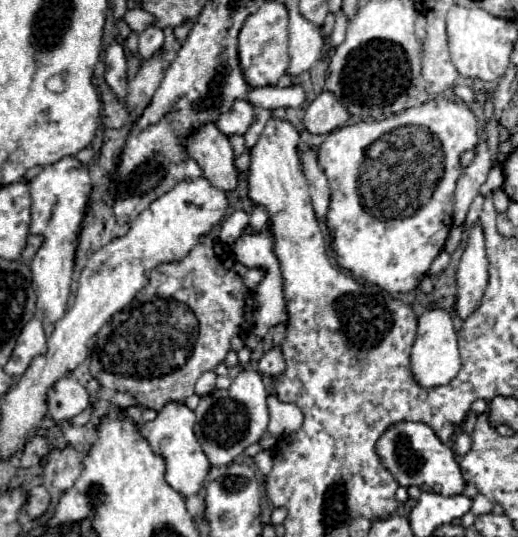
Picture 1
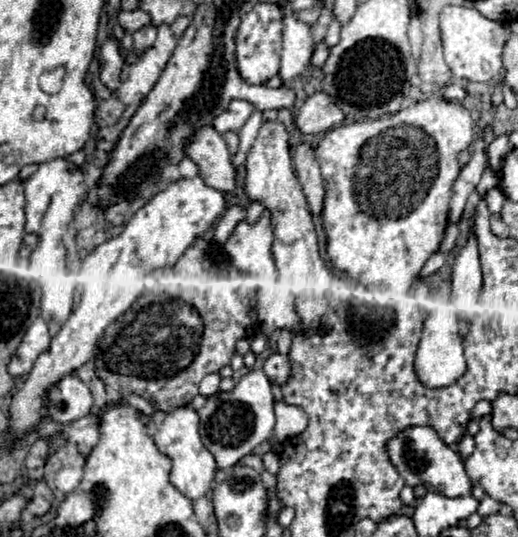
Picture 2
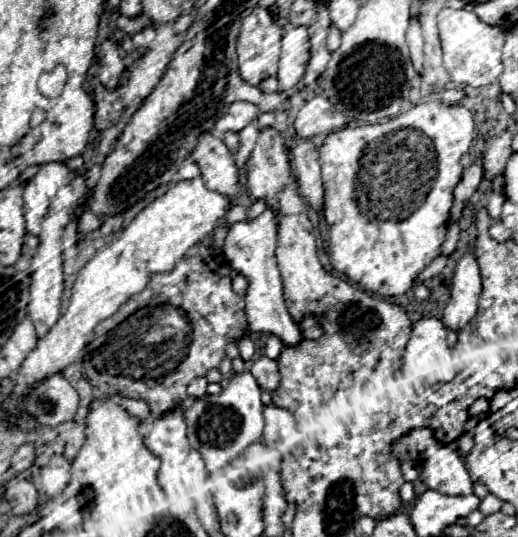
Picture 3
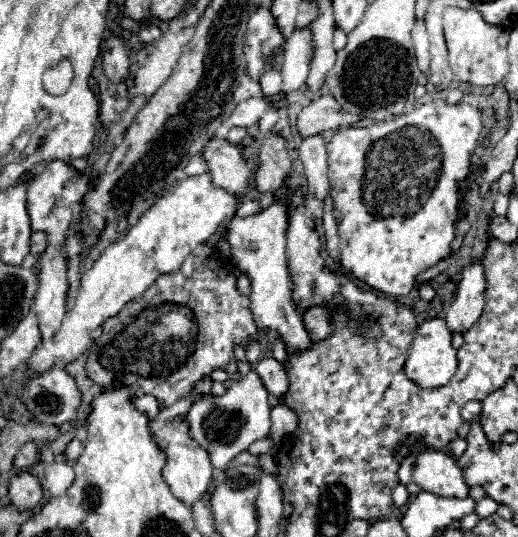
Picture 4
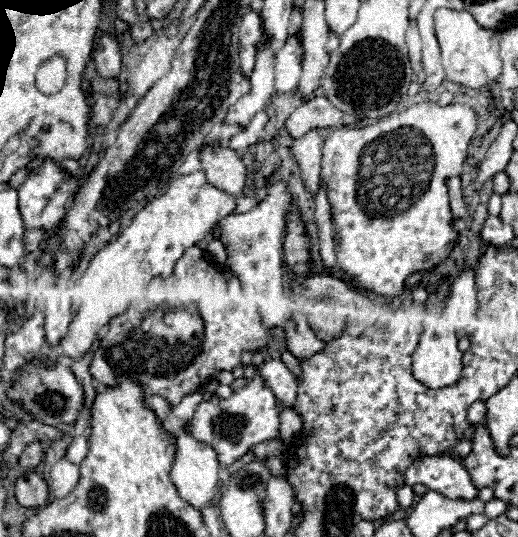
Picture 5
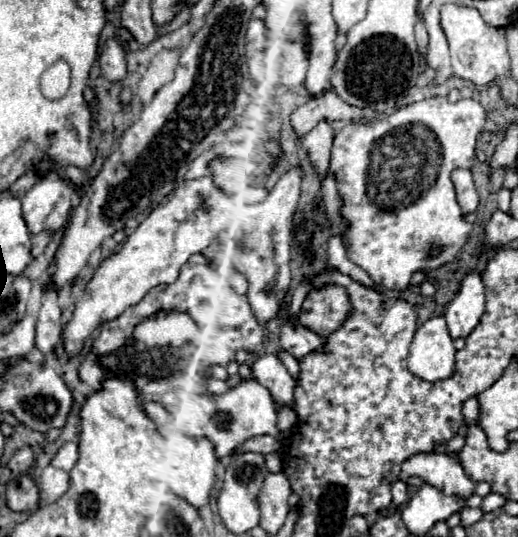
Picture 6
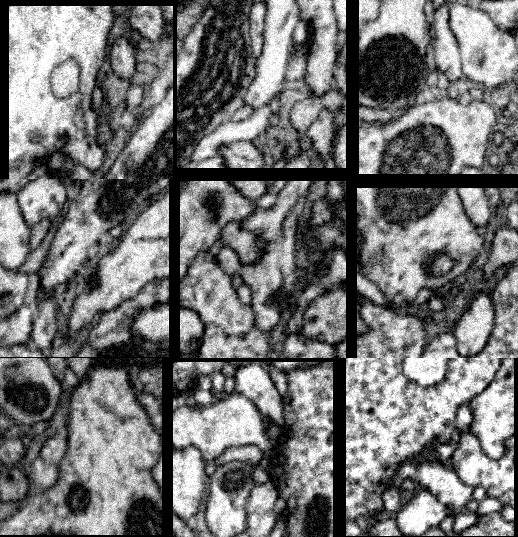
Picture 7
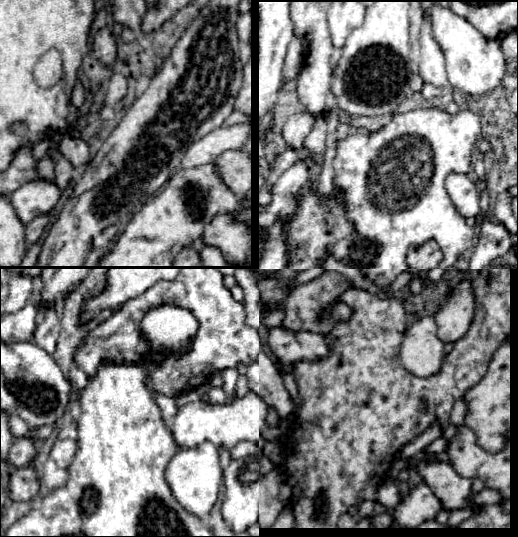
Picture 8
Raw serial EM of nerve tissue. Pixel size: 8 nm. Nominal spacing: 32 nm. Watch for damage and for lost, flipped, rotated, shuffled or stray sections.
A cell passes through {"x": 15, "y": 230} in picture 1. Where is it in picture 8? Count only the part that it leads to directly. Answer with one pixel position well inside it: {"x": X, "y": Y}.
{"x": 0, "y": 234}

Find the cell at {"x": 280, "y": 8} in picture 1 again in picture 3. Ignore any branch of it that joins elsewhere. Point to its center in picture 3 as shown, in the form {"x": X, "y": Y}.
{"x": 259, "y": 42}

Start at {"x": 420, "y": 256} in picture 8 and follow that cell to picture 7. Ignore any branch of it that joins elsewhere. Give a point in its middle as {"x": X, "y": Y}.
{"x": 442, "y": 265}

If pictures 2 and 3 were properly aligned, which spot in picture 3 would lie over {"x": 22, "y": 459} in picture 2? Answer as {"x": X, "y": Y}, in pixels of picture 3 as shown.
{"x": 10, "y": 460}

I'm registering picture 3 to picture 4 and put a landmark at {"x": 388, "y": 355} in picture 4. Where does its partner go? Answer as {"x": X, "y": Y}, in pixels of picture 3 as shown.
{"x": 382, "y": 357}

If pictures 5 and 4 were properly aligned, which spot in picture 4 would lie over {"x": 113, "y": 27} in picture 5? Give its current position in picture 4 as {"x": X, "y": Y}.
{"x": 120, "y": 27}

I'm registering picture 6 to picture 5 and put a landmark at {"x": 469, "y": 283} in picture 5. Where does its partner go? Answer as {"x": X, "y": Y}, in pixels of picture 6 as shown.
{"x": 478, "y": 277}

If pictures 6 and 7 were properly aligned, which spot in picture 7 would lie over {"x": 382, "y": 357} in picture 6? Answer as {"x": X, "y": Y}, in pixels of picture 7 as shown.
{"x": 376, "y": 362}

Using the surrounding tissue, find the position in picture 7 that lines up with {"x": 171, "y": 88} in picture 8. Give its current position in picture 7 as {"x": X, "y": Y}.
{"x": 183, "y": 79}

